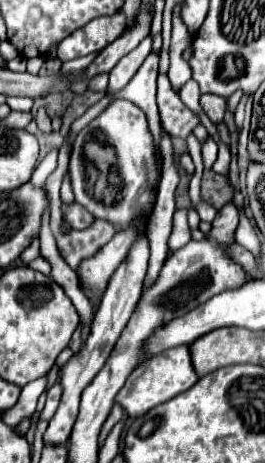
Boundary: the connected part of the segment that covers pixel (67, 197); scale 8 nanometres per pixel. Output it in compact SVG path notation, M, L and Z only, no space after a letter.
M68 170L65 172L62 180L60 188L60 196L62 201L65 201L65 203L72 203L74 201L74 195L71 188L70 176Z

